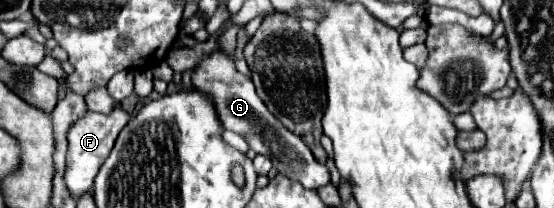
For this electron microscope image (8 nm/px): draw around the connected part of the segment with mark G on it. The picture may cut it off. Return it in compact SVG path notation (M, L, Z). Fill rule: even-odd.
M216 50L204 56L192 70L192 84L194 88L198 88L200 92L208 94L214 100L218 118L224 124L224 128L242 134L244 140L248 140L250 148L256 150L256 154L264 154L272 158L278 172L286 174L294 182L300 182L304 188L312 188L312 190L330 184L328 168L324 164L318 164L310 148L296 134L286 130L280 124L280 120L272 116L272 112L266 108L266 104L256 94L252 80L236 70L234 60L226 52Z

